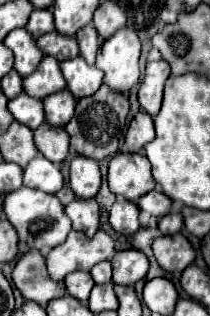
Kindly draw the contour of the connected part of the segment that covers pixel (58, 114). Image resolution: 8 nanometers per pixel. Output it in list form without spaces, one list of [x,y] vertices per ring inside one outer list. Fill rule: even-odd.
[[[63,89],[63,91],[57,91],[57,93],[49,95],[49,97],[45,97],[43,103],[45,103],[47,123],[55,125],[55,127],[63,127],[73,117],[77,101],[75,101],[73,93],[69,93],[69,89]]]

